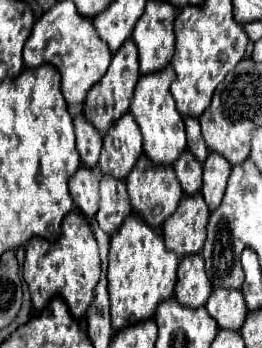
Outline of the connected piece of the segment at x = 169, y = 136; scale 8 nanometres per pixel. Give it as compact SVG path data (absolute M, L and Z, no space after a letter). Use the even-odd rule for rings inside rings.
M166 67L138 79L134 89L134 97L130 103L130 113L134 115L142 137L144 137L144 153L162 165L172 165L178 159L178 153L186 149L186 133L184 133L184 119L174 105L174 97L170 93L170 85L174 81L174 69Z

